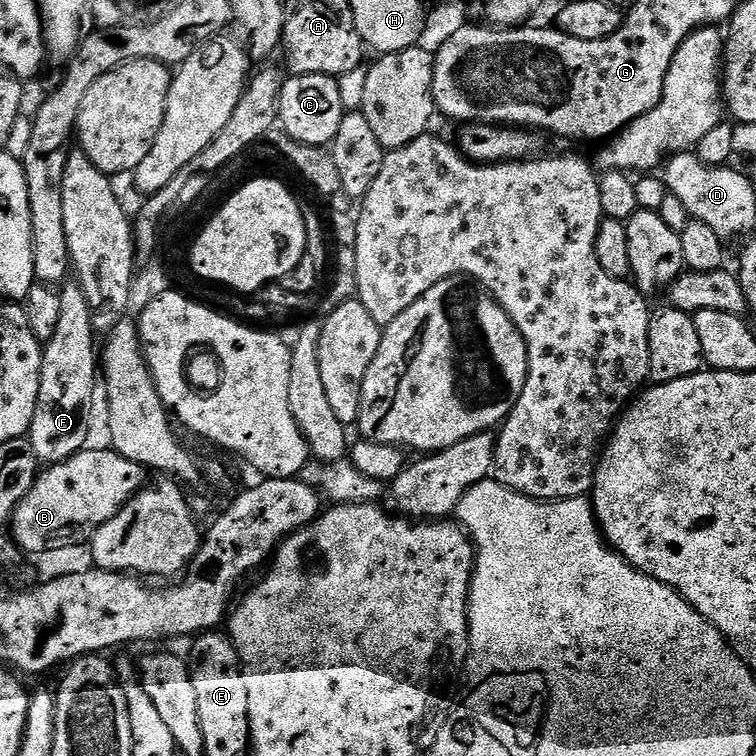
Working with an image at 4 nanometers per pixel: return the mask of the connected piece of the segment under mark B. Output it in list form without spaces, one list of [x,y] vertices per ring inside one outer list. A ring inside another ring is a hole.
[[[85,446],[78,454],[74,454],[66,462],[58,462],[45,467],[37,475],[30,494],[22,500],[12,515],[10,535],[25,553],[37,554],[40,552],[61,549],[64,546],[78,546],[85,543],[92,533],[102,527],[130,498],[145,487],[146,470],[138,462],[130,462],[130,458],[122,458],[122,454],[112,451],[111,447],[92,448]]]

